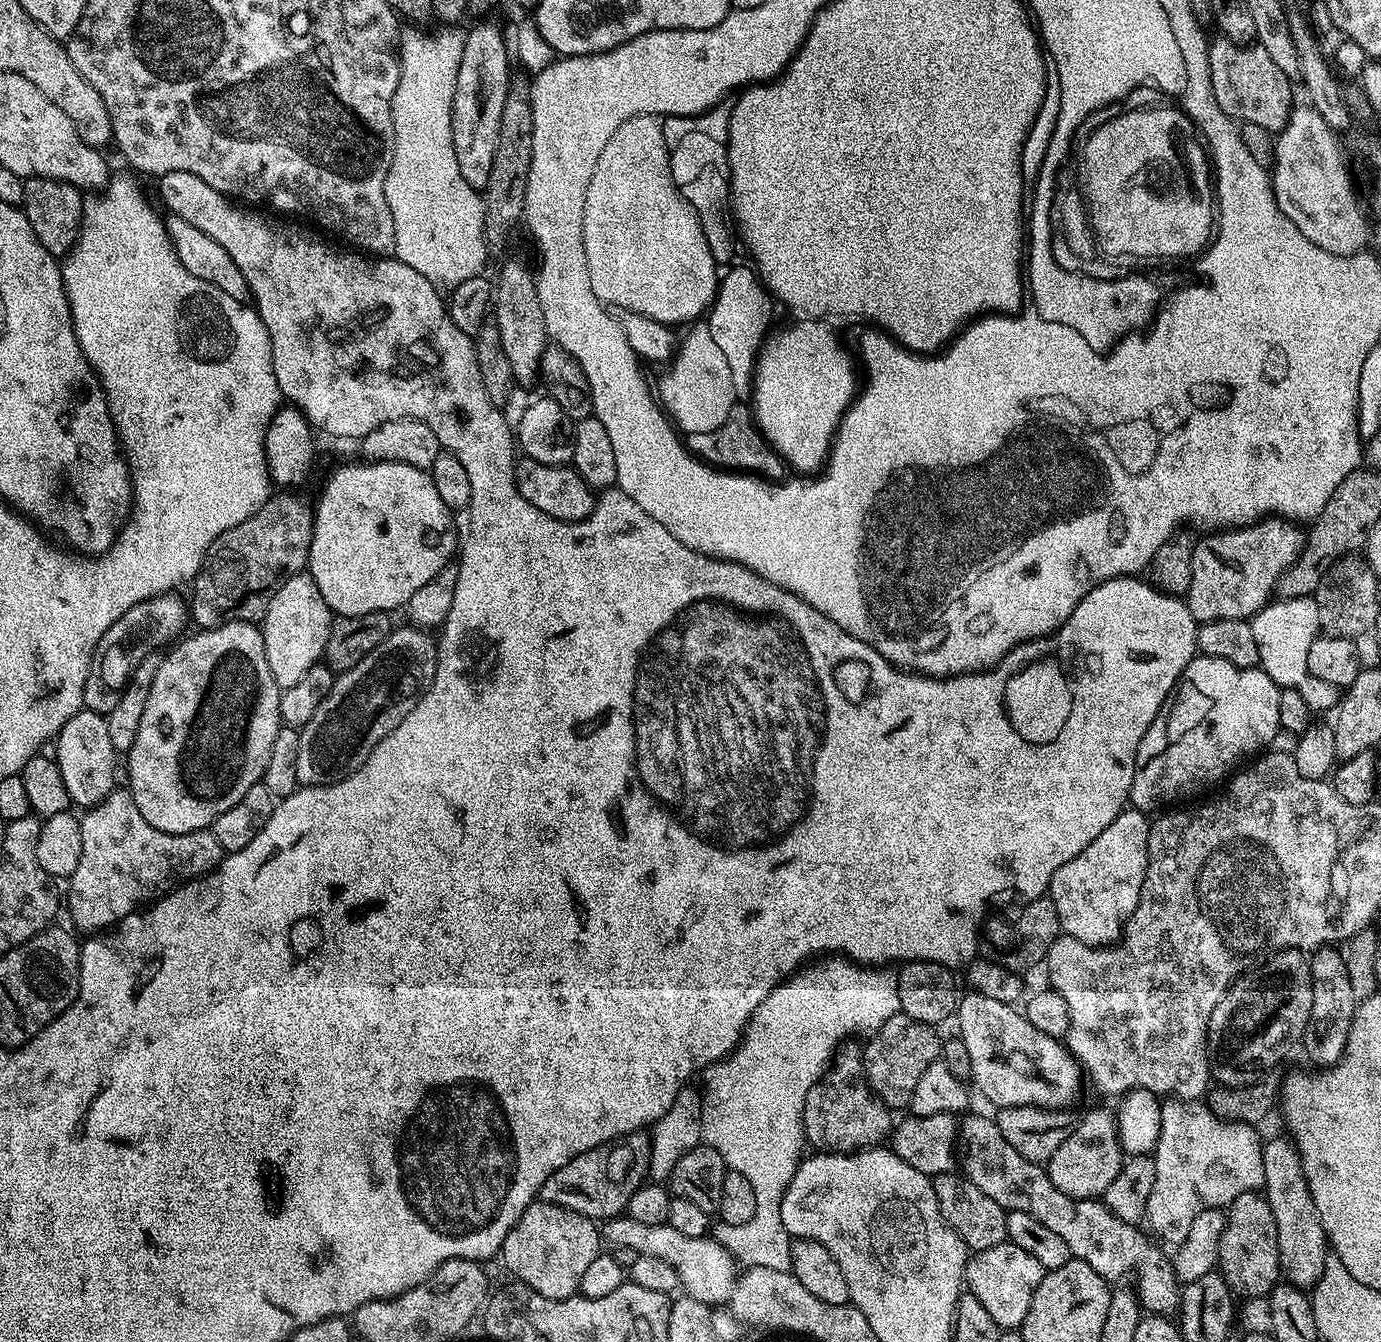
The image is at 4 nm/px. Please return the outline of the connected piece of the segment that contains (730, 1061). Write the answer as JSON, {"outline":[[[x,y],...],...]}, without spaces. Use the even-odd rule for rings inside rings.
{"outline":[[[820,958],[780,981],[752,1012],[744,1035],[733,1052],[723,1060],[703,1069],[702,1087],[702,1140],[707,1147],[722,1154],[725,1165],[731,1171],[742,1174],[750,1186],[754,1186],[756,1213],[750,1222],[742,1226],[727,1226],[718,1239],[733,1258],[741,1260],[744,1268],[764,1266],[770,1270],[790,1269],[792,1240],[782,1226],[780,1203],[790,1178],[806,1148],[802,1110],[804,1099],[814,1082],[832,1063],[837,1048],[857,1032],[867,1038],[878,1031],[890,1018],[900,1012],[895,971],[884,966],[861,966],[847,958]]]}

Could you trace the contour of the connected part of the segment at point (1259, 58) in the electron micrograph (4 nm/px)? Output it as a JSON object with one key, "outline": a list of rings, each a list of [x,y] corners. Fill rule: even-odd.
{"outline":[[[1217,35],[1208,45],[1210,76],[1218,106],[1226,115],[1241,125],[1254,123],[1279,134],[1288,124],[1288,115],[1294,107],[1293,81],[1270,59],[1270,54],[1259,46],[1235,44],[1224,35]]]}

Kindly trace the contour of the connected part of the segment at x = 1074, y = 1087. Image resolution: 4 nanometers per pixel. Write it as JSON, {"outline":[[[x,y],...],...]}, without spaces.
{"outline":[[[968,990],[965,993],[964,997],[959,997],[955,1005],[954,1020],[960,1023],[958,1039],[966,1042],[972,1071],[970,1080],[971,1083],[976,1083],[977,1090],[990,1103],[996,1104],[997,1109],[1027,1104],[1033,1104],[1035,1108],[1067,1109],[1068,1103],[1075,1098],[1076,1091],[1080,1088],[1080,1076],[1082,1080],[1082,1069],[1067,1047],[1057,1037],[1034,1030],[1034,1026],[1030,1026],[1028,1020],[1025,1020],[1013,1005],[994,1002],[981,992]]]}

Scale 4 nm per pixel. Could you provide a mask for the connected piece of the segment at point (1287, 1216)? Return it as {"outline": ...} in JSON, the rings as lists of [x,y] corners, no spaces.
{"outline":[[[1281,1134],[1273,1140],[1265,1139],[1263,1146],[1262,1195],[1268,1201],[1270,1214],[1274,1214],[1276,1253],[1280,1263],[1279,1275],[1295,1288],[1311,1290],[1320,1277],[1326,1258],[1330,1255],[1328,1239],[1322,1230],[1318,1210],[1314,1210],[1314,1198],[1310,1198],[1310,1188],[1304,1178],[1302,1162],[1295,1144],[1287,1135]]]}

